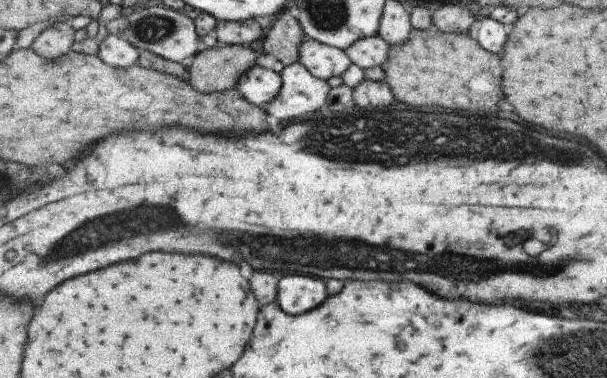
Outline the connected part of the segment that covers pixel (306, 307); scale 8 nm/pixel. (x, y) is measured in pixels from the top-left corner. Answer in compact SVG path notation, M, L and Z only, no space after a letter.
M286 275L280 279L279 291L277 302L292 315L316 309L330 295L326 281L310 275Z

